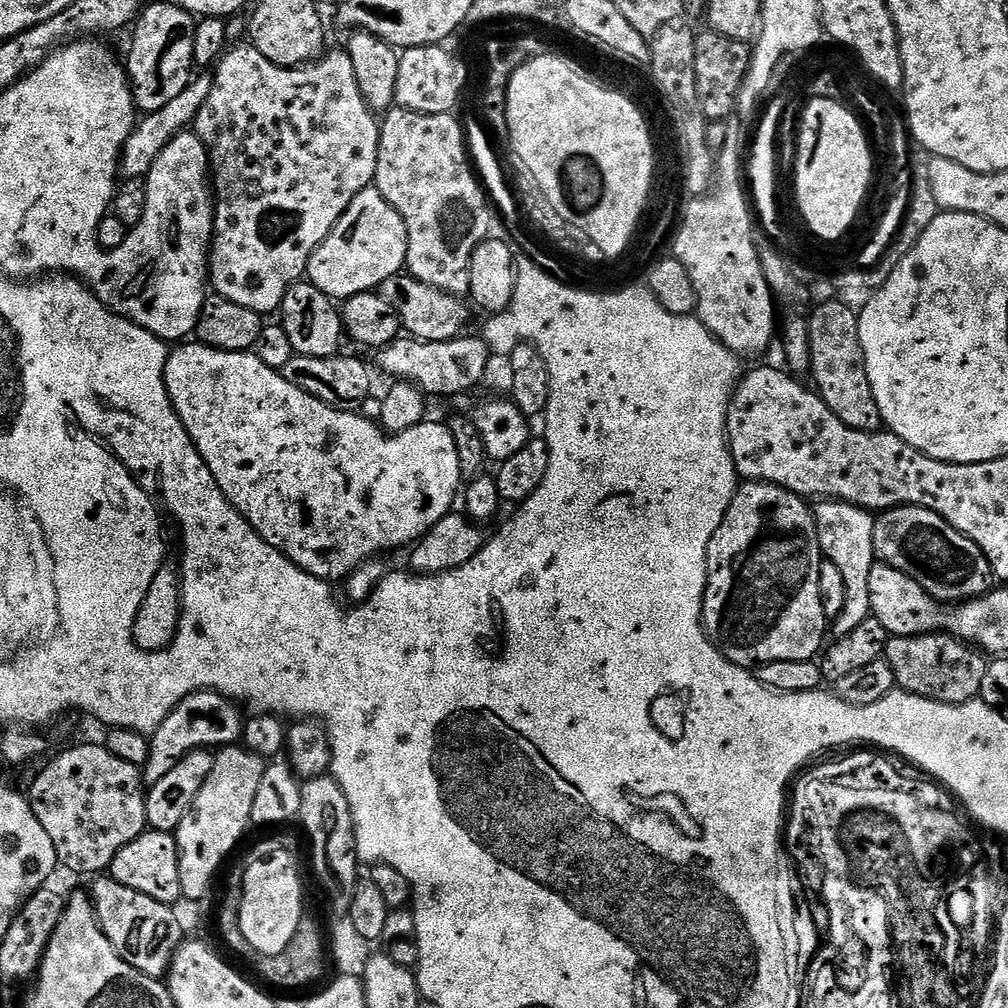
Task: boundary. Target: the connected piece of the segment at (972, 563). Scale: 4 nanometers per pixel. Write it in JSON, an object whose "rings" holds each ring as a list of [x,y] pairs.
{"rings":[[[901,504],[899,508],[889,508],[887,512],[879,513],[875,521],[874,550],[877,561],[894,566],[902,570],[902,574],[914,578],[914,582],[918,582],[918,586],[922,586],[922,590],[930,593],[935,600],[960,604],[965,600],[975,600],[993,587],[992,567],[986,554],[982,554],[980,547],[966,534],[962,534],[962,530],[954,530],[954,526],[946,522],[946,518],[934,514],[934,510]]]}

